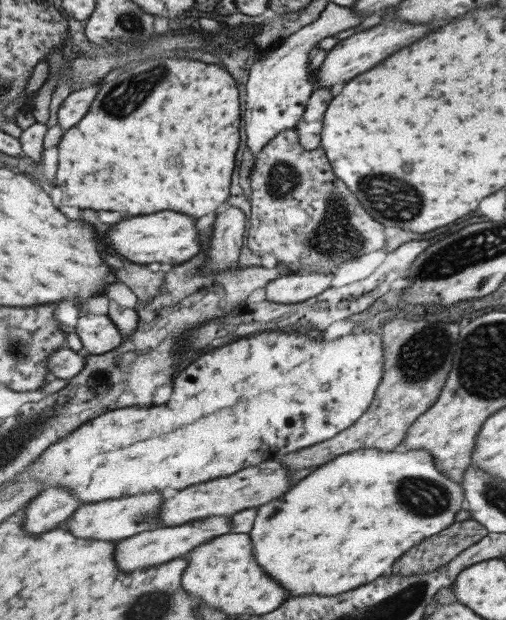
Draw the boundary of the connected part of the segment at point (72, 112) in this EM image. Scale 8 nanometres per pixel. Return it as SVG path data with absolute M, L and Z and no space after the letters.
M89 84L71 91L61 102L57 112L57 124L62 130L76 125L85 114L99 90L99 84Z

